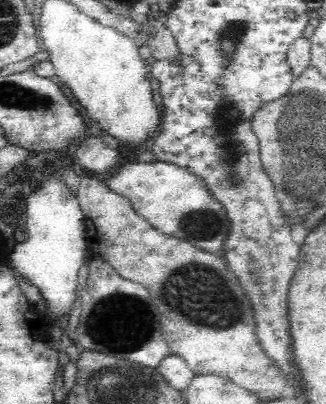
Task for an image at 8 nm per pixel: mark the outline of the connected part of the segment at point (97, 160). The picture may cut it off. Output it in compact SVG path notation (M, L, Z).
M96 136L82 138L75 153L76 161L88 170L100 174L111 172L121 161L118 152L112 148L112 142Z

